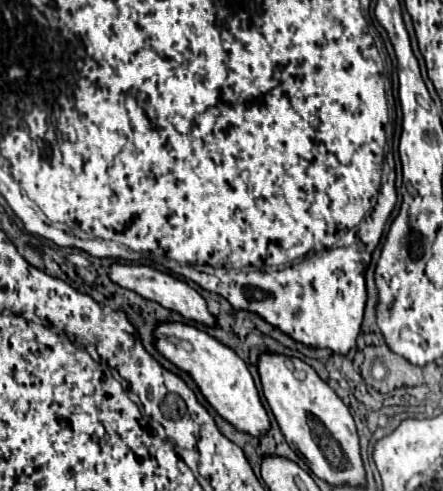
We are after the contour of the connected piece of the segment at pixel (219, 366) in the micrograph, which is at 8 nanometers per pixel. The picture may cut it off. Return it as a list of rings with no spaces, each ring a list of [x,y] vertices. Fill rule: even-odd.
[[[161,323],[155,329],[157,337],[157,349],[179,369],[187,371],[195,383],[199,385],[203,397],[209,401],[209,405],[237,431],[249,433],[253,437],[263,437],[271,429],[269,415],[259,399],[255,381],[243,363],[243,359],[237,357],[235,351],[207,335],[205,331],[185,325],[185,323]]]

